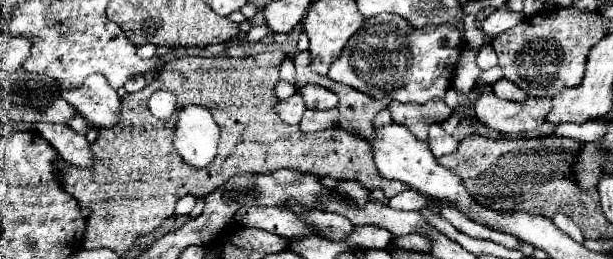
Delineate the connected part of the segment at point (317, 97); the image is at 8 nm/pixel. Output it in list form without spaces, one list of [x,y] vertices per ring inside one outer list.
[[[305,85],[299,89],[307,109],[333,109],[337,107],[337,95],[319,85]]]

